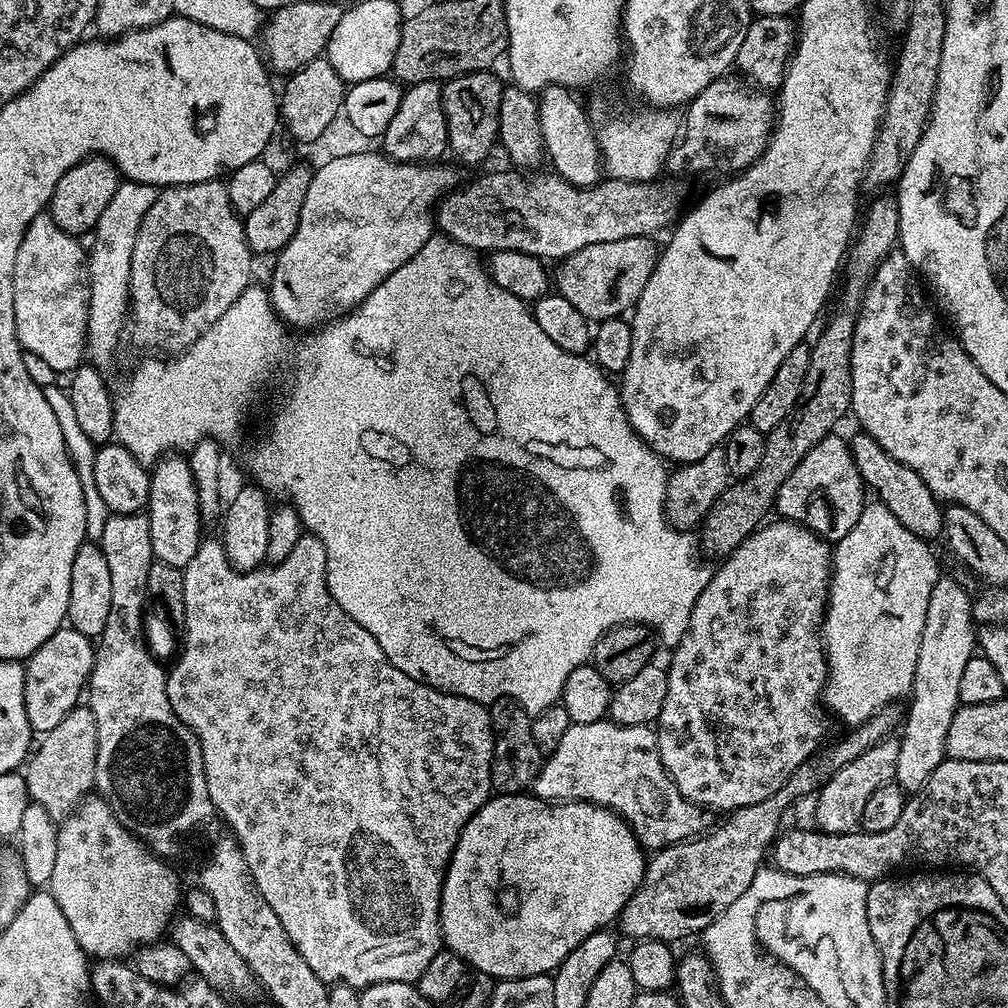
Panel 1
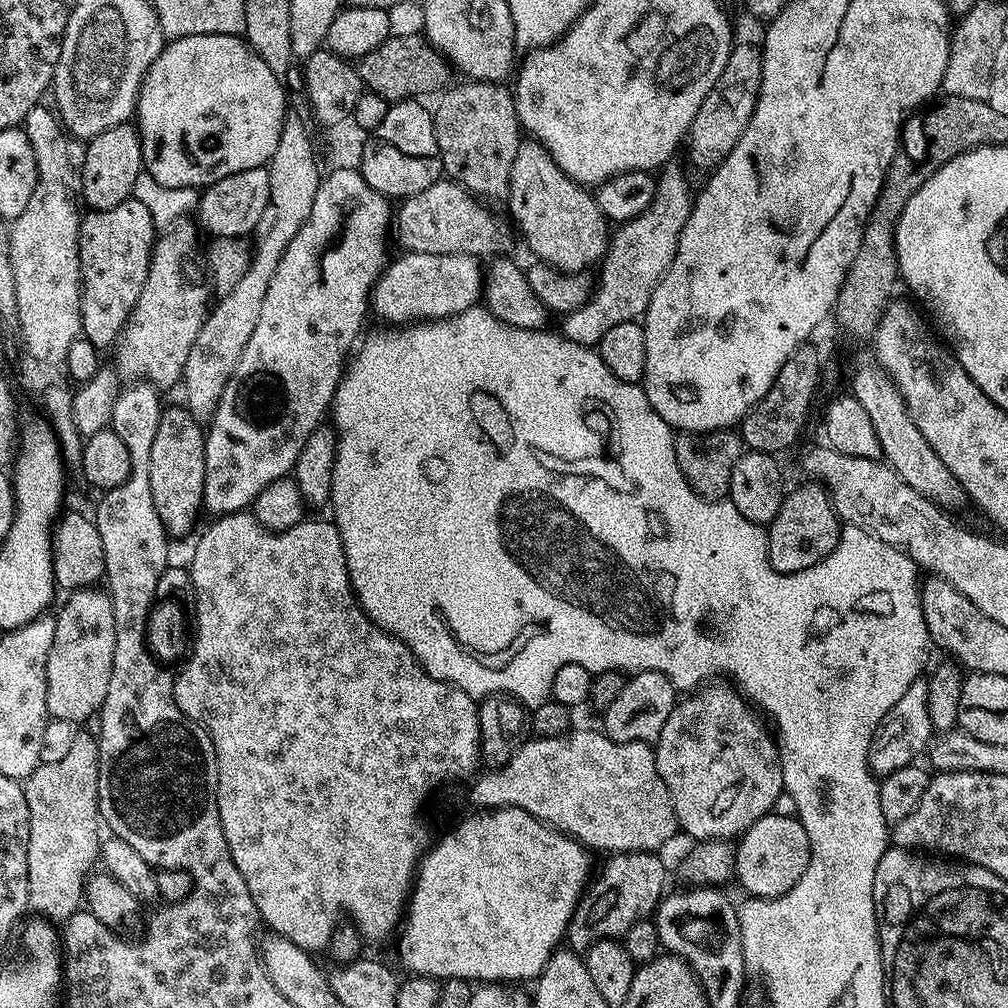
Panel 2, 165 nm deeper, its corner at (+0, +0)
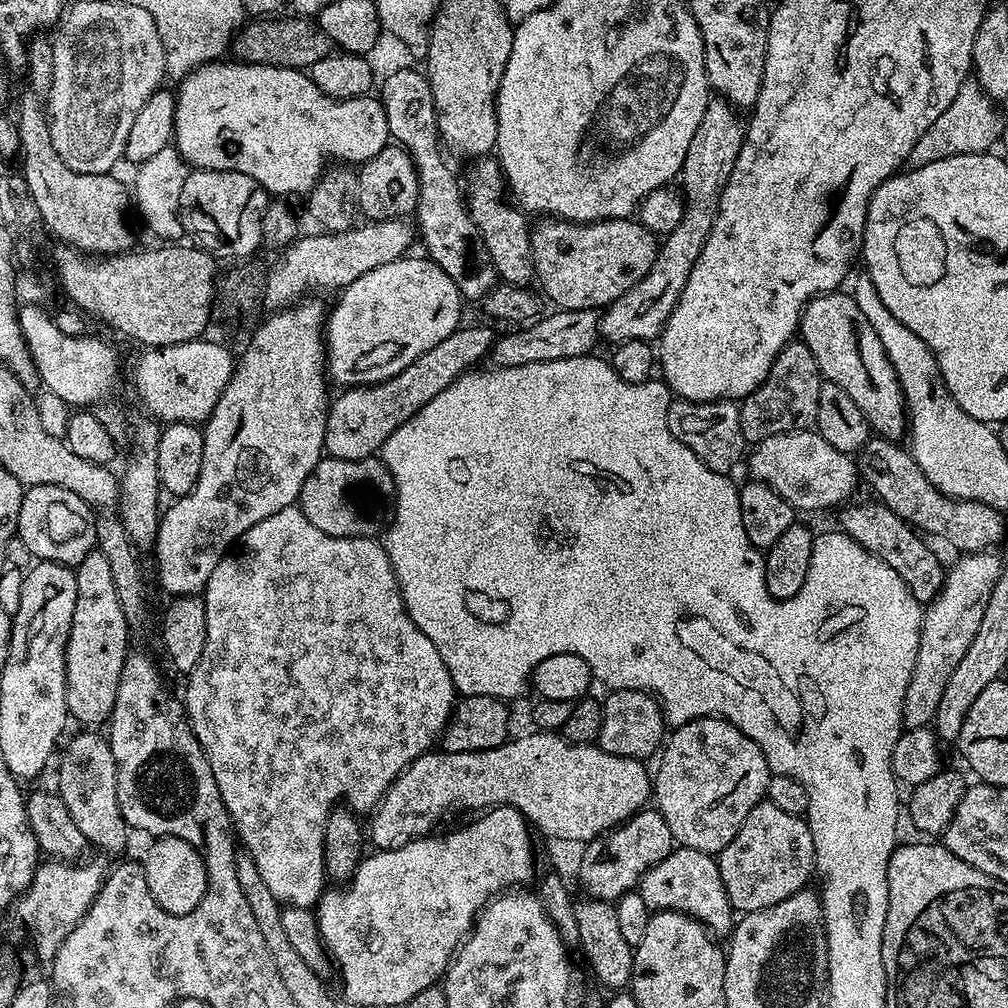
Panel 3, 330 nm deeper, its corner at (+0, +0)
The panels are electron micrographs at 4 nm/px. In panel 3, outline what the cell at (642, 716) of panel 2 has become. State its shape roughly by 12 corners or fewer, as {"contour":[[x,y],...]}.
{"contour":[[618,688],[602,700],[598,747],[647,761],[666,740],[659,699]]}

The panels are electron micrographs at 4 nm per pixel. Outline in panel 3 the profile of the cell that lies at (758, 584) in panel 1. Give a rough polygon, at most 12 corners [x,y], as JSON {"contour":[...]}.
{"contour":[[716,716],[679,725],[654,807],[720,853],[768,795],[768,763]]}

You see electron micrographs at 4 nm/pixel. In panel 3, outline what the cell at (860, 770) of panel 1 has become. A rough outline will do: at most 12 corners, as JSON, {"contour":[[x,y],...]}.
{"contour":[[961,555],[923,609],[905,725],[935,721],[1002,560]]}

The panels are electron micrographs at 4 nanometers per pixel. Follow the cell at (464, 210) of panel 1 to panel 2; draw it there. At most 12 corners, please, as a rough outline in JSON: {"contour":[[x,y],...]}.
{"contour":[[451,178],[407,197],[409,252],[495,258],[513,229]]}

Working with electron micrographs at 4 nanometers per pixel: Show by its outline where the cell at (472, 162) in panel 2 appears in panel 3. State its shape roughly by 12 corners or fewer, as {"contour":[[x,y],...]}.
{"contour":[[499,160],[468,172],[466,203],[503,283],[534,276],[529,217]]}

